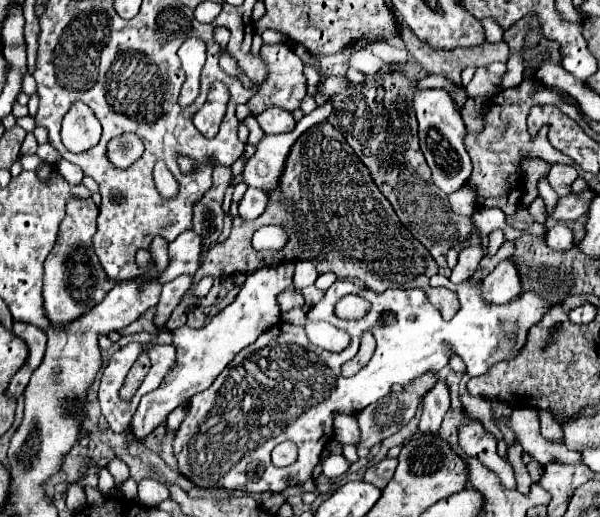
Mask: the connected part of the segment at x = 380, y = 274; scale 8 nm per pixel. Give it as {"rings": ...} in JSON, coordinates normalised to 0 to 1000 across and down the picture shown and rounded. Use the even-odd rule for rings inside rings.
{"rings":[[[532,244],[518,248],[508,263],[498,263],[488,279],[468,340],[468,368],[448,375],[445,406],[425,426],[405,427],[398,418],[390,420],[385,456],[372,472],[355,472],[345,484],[345,499],[338,495],[338,511],[322,534],[322,549],[338,534],[355,534],[352,565],[342,576],[322,576],[312,565],[302,588],[288,600],[278,638],[305,631],[315,600],[328,592],[355,592],[365,573],[370,536],[395,526],[418,530],[422,522],[458,511],[462,499],[528,507],[528,522],[555,526],[562,538],[592,534],[625,565],[652,557],[652,542],[685,542],[685,553],[698,553],[698,545],[708,549],[715,534],[728,530],[728,507],[715,484],[665,429],[648,387],[628,368],[615,329],[575,275],[572,259],[562,255],[558,263],[542,263],[532,255]],[[447,433],[468,433],[482,445],[485,464],[472,487],[422,484],[422,449]]]}

